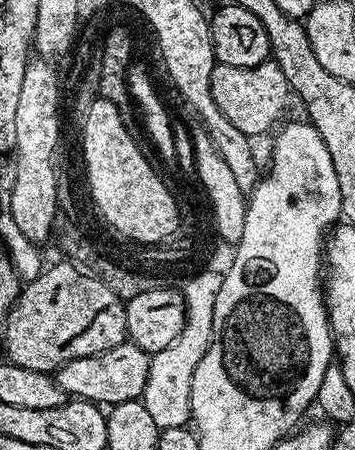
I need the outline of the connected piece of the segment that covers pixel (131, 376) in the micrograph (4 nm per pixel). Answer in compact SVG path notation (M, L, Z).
M127 340L116 348L108 348L96 356L84 356L65 362L56 371L56 377L67 396L109 408L121 402L136 402L141 399L148 384L150 359L151 355L145 354L135 342Z

